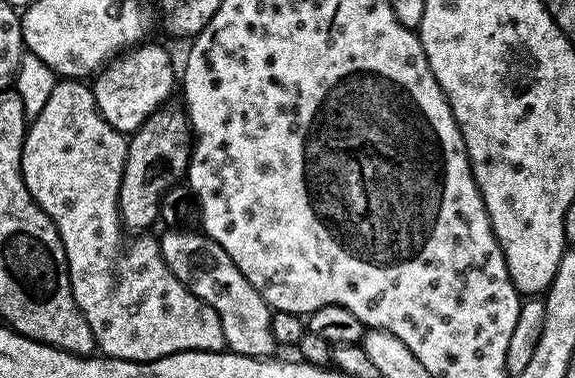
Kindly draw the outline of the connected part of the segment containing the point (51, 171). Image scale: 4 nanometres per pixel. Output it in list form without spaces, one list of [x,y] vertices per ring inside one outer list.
[[[59,80],[55,84],[55,88],[51,88],[51,97],[47,100],[47,104],[43,104],[43,112],[39,112],[39,116],[28,123],[23,152],[21,153],[21,175],[25,181],[25,187],[31,192],[33,201],[41,206],[43,212],[47,212],[49,219],[57,225],[57,231],[65,249],[65,259],[67,260],[69,279],[71,280],[71,292],[75,296],[75,304],[83,312],[87,324],[91,324],[91,332],[97,341],[97,350],[104,357],[118,358],[128,362],[154,362],[172,354],[182,354],[192,350],[202,350],[208,354],[224,351],[226,345],[223,336],[223,324],[219,324],[219,316],[215,312],[215,308],[211,308],[206,302],[199,300],[199,296],[192,294],[177,279],[175,272],[171,272],[171,268],[167,268],[167,264],[161,255],[160,241],[156,237],[133,236],[130,237],[133,239],[125,246],[127,234],[121,225],[121,217],[119,216],[119,184],[125,171],[126,149],[126,135],[120,134],[115,128],[111,128],[111,124],[107,124],[107,120],[103,120],[103,116],[95,104],[92,89],[81,80]]]

